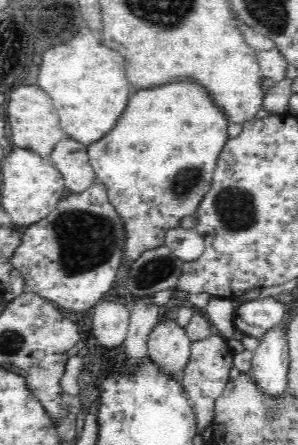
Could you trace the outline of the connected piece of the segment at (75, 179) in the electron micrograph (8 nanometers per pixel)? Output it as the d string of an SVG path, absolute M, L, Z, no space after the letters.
M64 135L53 146L48 156L60 171L67 191L80 192L98 182L89 163L87 146L70 135Z

